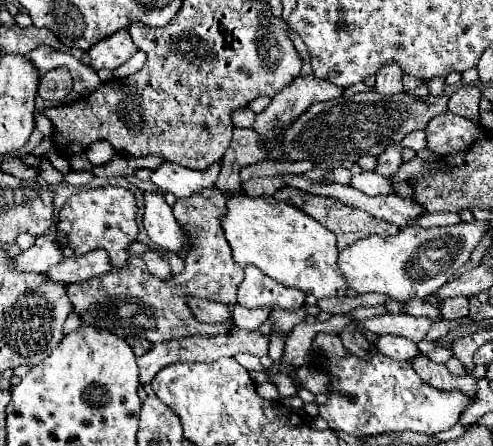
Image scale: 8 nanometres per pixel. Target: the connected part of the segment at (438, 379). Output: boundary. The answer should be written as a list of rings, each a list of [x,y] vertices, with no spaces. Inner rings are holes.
[[[418,352],[412,360],[412,368],[416,374],[434,388],[440,390],[462,390],[464,394],[476,394],[476,378],[472,374],[454,376],[446,364],[438,364],[430,360],[426,354]]]

